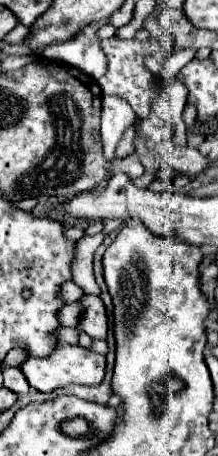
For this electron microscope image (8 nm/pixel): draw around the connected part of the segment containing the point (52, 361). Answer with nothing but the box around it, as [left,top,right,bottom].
[21,344,105,392]

